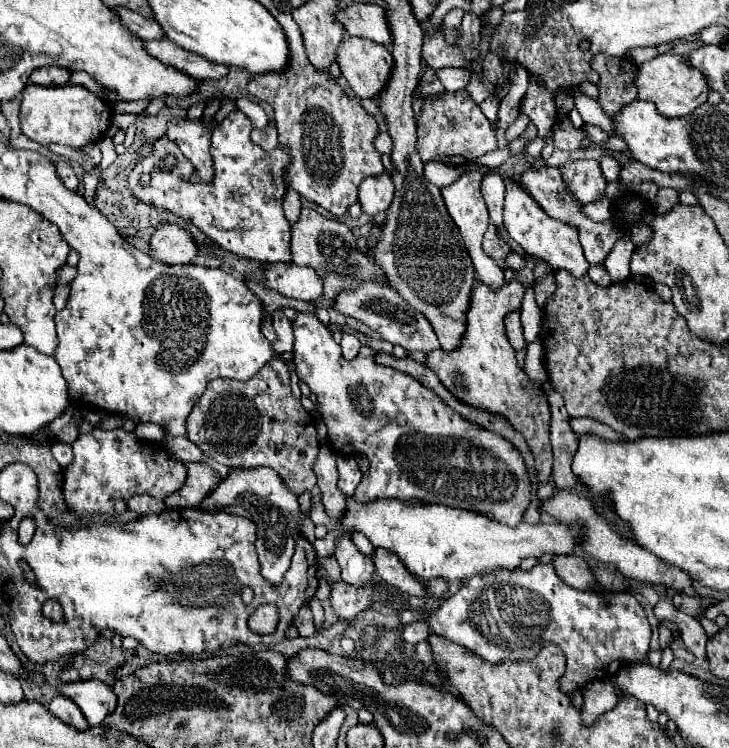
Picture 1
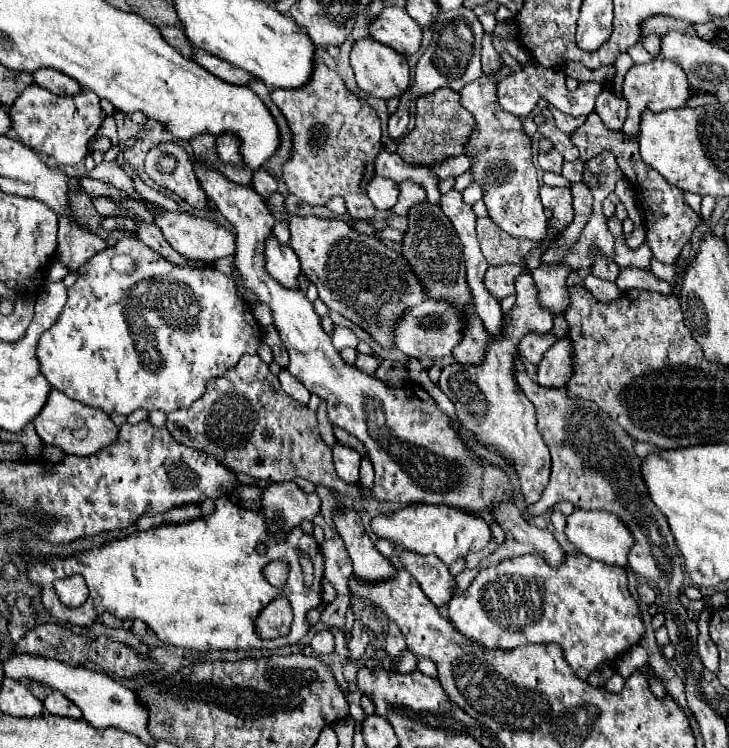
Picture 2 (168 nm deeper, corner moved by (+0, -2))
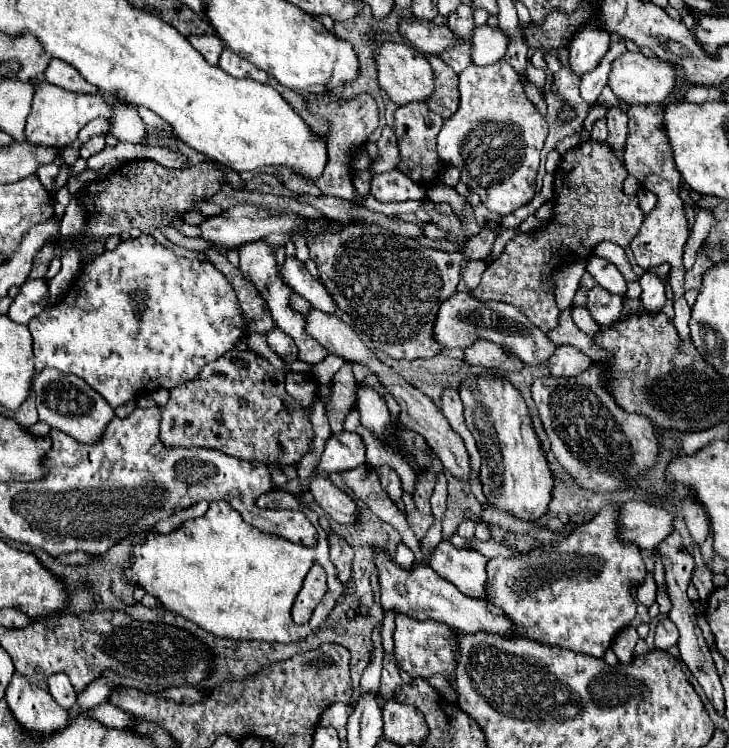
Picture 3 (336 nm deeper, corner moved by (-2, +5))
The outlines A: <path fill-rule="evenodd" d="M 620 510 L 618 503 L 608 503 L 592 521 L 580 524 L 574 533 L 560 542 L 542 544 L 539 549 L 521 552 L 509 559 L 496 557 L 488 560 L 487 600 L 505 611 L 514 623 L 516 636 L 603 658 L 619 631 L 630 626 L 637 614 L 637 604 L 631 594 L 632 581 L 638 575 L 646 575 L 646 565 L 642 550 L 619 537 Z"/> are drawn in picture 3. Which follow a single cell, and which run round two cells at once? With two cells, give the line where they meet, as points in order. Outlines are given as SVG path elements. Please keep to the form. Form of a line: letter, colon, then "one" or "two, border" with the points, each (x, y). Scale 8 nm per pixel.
A: one

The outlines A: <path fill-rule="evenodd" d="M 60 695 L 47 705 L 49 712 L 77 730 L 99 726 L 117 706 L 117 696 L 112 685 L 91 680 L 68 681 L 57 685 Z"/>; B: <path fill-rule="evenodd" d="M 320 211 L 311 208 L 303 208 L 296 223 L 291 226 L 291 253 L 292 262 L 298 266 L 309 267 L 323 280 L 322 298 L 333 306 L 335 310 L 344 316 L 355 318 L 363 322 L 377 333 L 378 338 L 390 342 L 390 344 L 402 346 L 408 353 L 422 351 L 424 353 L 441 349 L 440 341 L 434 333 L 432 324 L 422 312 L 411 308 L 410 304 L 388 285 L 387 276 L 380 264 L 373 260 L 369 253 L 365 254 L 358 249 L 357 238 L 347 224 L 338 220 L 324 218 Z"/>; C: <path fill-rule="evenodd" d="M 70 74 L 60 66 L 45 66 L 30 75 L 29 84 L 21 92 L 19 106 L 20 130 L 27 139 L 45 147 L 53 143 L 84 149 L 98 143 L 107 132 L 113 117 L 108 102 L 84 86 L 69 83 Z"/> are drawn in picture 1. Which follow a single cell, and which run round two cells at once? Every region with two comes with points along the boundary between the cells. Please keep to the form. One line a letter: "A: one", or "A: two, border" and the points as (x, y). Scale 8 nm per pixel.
A: two, border (60, 695), (65, 695), (71, 700), (89, 725)
B: two, border (387, 285), (376, 281), (364, 280), (356, 287), (342, 291), (335, 298), (333, 305)
C: two, border (29, 83), (38, 83), (40, 85), (64, 85), (68, 83)

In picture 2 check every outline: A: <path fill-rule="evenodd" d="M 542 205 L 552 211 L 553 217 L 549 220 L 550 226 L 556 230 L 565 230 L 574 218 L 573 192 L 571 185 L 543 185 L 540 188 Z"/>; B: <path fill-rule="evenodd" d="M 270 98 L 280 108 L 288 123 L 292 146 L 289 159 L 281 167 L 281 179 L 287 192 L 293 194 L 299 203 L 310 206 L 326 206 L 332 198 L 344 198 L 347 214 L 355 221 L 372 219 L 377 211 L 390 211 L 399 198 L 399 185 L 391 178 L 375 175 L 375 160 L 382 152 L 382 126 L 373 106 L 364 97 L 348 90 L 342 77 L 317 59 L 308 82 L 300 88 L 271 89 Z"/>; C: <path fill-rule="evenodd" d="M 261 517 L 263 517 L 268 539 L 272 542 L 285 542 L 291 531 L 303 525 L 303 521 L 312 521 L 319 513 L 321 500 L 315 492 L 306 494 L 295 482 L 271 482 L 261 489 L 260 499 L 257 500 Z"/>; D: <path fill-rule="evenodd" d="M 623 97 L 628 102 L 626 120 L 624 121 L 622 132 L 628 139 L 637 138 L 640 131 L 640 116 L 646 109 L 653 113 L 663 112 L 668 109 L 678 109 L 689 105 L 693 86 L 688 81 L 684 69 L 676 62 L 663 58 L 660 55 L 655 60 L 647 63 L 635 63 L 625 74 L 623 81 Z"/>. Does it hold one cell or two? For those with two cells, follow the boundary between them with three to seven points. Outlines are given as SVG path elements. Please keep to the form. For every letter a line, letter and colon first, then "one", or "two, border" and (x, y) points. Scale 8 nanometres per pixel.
A: one
B: two, border (374, 174), (367, 183), (366, 194), (377, 210)
C: one
D: one

